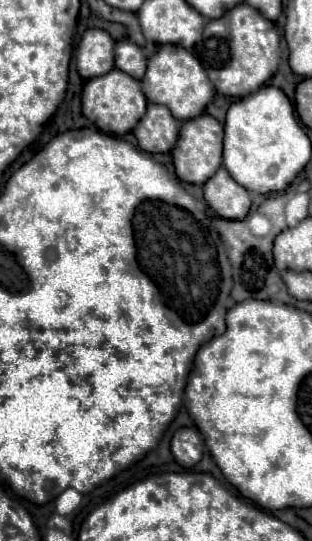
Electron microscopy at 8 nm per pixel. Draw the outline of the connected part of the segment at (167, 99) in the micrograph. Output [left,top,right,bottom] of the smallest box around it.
[142,45,214,121]

